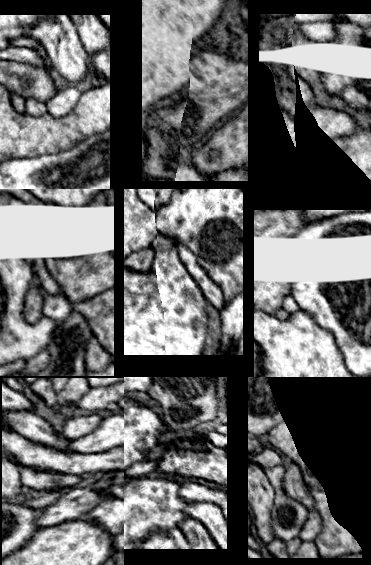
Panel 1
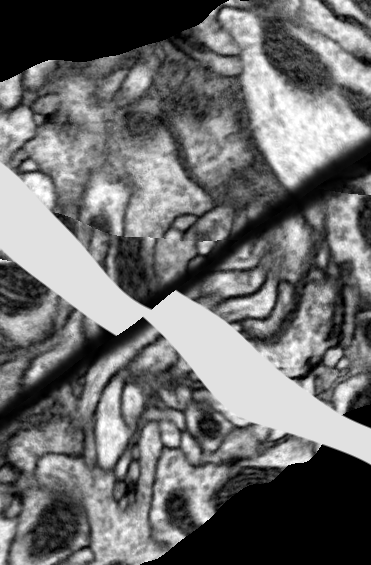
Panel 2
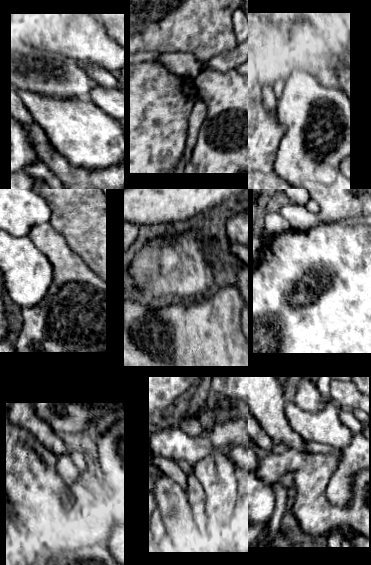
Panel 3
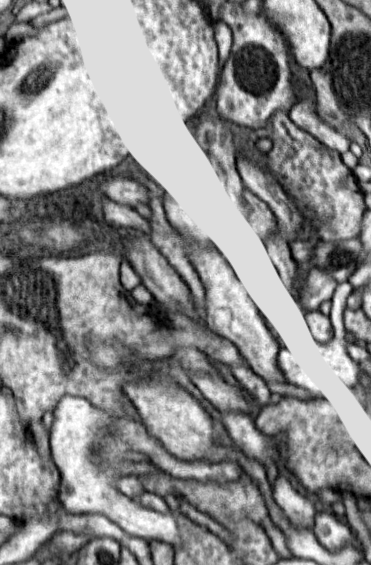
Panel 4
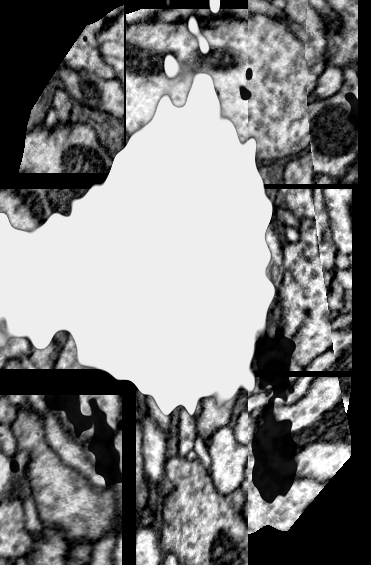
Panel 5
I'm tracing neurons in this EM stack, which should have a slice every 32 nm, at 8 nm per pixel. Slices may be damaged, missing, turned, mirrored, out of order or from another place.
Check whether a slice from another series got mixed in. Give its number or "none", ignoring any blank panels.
none

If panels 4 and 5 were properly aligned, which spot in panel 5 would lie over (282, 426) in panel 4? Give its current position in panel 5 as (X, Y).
(182, 482)

